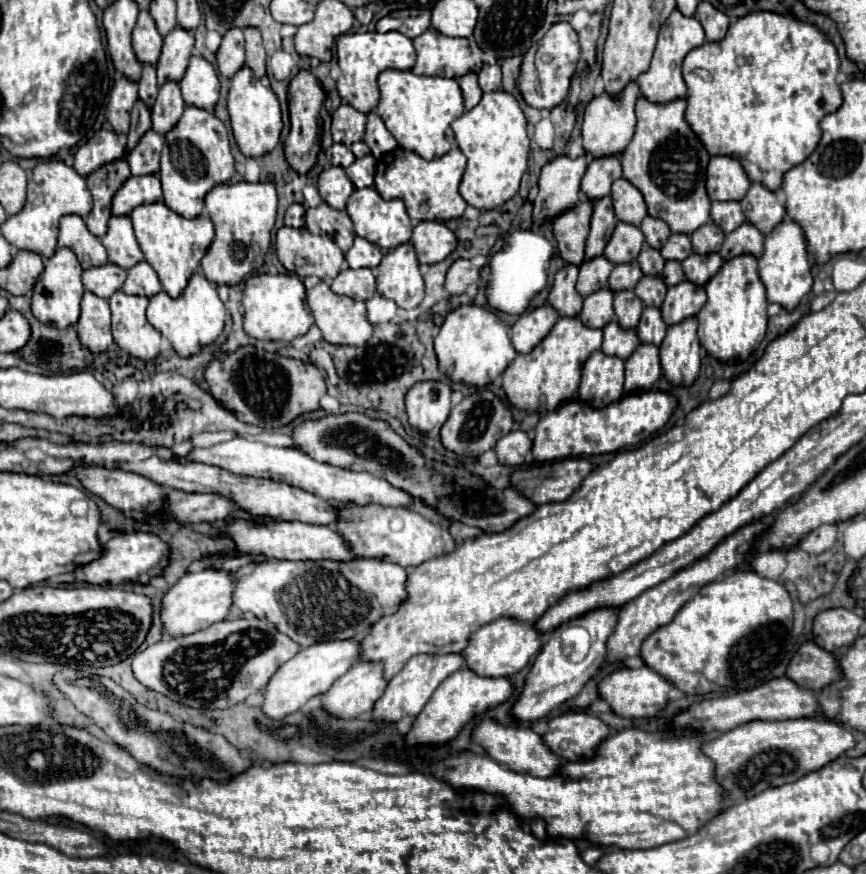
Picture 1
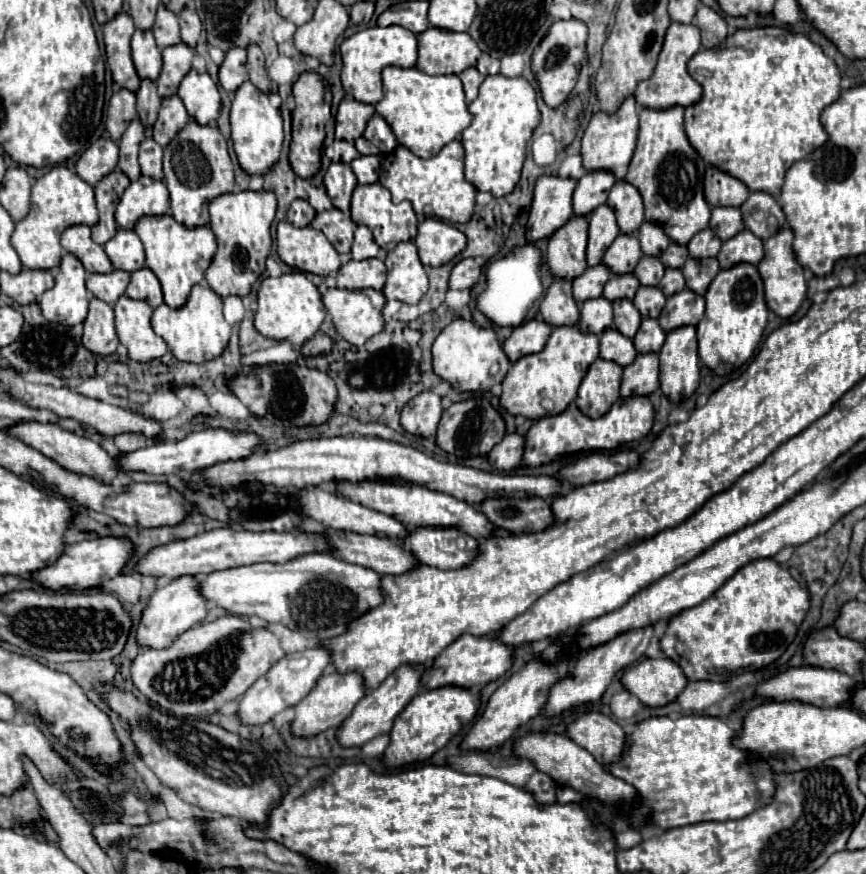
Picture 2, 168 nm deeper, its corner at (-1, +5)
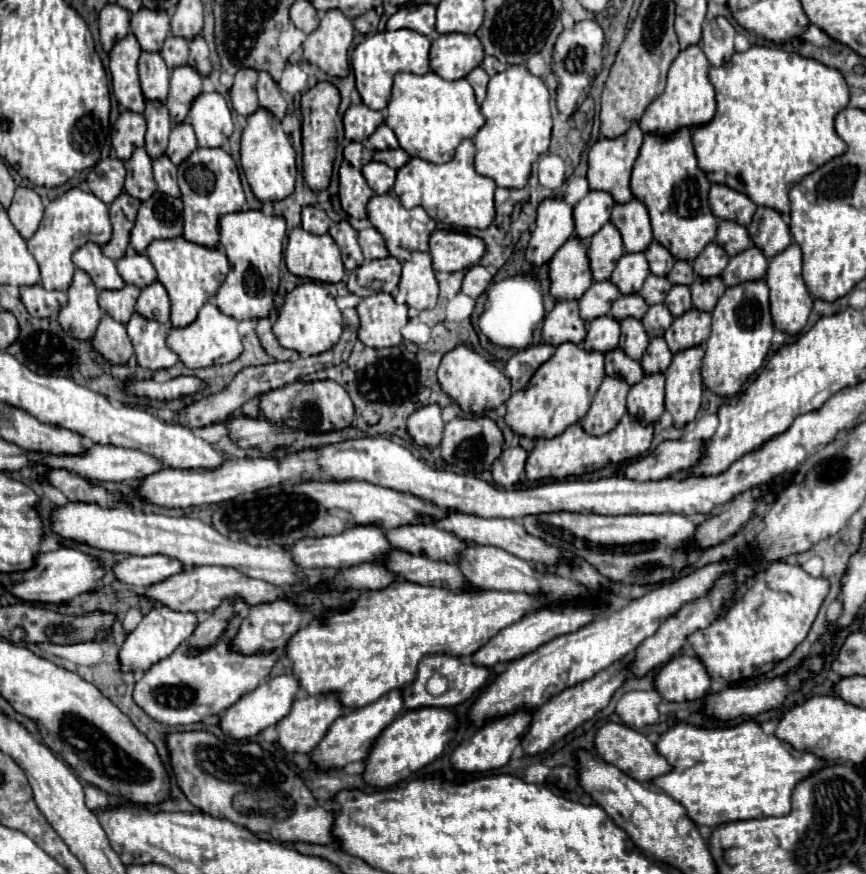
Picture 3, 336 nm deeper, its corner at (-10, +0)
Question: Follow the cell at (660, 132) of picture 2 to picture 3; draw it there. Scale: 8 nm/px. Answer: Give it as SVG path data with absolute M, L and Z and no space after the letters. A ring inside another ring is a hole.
M678 128L668 136L648 132L632 170L630 188L648 208L654 240L660 240L660 244L664 244L678 260L692 262L704 246L716 238L718 220L708 206L710 180L698 166L690 128Z

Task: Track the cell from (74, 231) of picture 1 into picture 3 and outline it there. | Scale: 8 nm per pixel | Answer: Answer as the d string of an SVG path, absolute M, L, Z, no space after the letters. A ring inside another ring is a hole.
M86 242L72 254L72 260L80 270L84 270L92 278L98 290L104 290L104 288L116 290L124 286L124 280L118 274L114 260L104 256L98 244Z

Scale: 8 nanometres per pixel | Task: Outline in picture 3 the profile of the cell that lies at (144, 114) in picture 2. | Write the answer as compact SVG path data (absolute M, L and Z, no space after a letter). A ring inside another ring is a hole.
M148 100L146 110L144 110L144 118L148 122L144 148L150 154L150 158L156 158L156 156L164 154L166 144L168 144L170 126L172 126L166 104L160 100Z

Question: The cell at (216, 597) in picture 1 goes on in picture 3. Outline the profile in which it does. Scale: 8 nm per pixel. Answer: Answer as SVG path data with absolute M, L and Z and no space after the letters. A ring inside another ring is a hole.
M156 604L142 618L138 628L128 634L126 642L122 644L122 650L120 650L122 670L148 670L152 664L156 664L158 660L164 660L182 642L186 642L192 636L192 632L196 630L196 626L198 626L198 618L194 612L176 612L164 604Z

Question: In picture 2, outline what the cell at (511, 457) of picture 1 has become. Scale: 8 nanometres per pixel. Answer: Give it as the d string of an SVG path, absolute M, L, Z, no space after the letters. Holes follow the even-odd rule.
M517 433L505 435L503 441L497 443L493 451L487 455L491 467L501 469L501 471L511 471L519 467L523 461L523 445L525 445L525 439L521 435Z

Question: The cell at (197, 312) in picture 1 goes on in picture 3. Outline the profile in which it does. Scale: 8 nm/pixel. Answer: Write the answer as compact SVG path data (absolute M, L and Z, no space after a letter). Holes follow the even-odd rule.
M206 302L198 318L184 328L170 328L166 344L178 354L186 368L206 368L212 364L228 364L236 360L242 352L242 338L238 334L238 322L232 316L222 314L212 302Z

